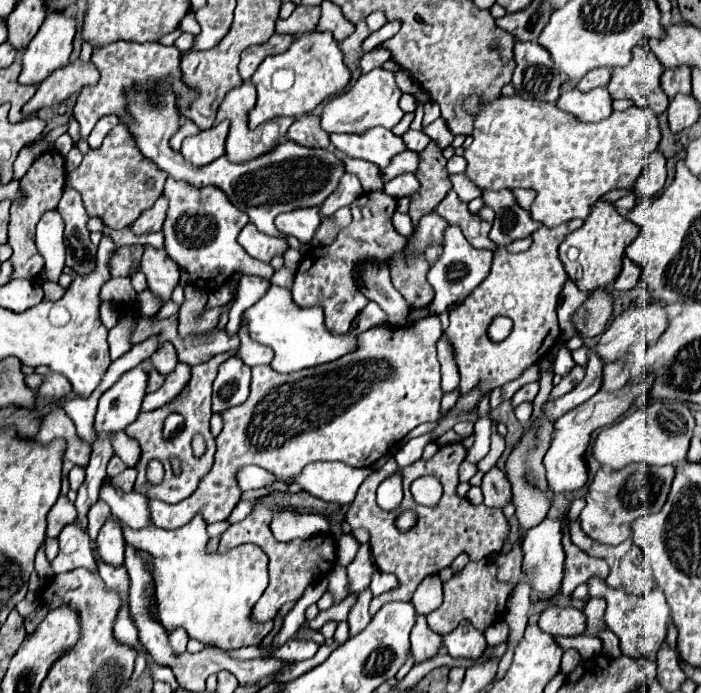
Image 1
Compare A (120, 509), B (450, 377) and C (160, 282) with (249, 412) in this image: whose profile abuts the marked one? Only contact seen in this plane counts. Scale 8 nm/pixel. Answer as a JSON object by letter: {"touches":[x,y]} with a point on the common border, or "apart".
{"A":{"touches":[149,512]},"B":{"touches":[439,365]},"C":"apart"}

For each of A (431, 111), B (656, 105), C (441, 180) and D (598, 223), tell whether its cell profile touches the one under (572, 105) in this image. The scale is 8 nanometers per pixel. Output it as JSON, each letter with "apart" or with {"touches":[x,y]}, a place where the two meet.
{"A":"apart","B":{"touches":[609,93]},"C":"apart","D":"apart"}

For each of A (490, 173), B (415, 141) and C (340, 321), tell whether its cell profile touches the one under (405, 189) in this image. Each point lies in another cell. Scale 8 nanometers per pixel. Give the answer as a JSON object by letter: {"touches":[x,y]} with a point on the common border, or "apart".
{"A":"apart","B":"apart","C":{"touches":[389,195]}}

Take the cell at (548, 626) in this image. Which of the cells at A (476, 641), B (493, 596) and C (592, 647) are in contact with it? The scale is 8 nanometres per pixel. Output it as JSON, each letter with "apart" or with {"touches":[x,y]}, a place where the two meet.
{"A":"apart","B":"apart","C":{"touches":[571,636]}}

